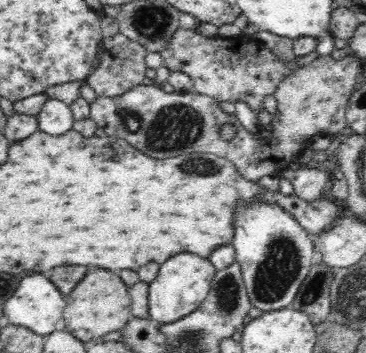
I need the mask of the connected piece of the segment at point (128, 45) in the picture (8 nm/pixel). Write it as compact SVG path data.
M118 33L112 39L101 40L98 52L102 53L102 63L88 75L89 86L99 97L119 97L133 90L135 86L143 85L145 82L145 56L148 50L139 43L129 40L125 35Z

